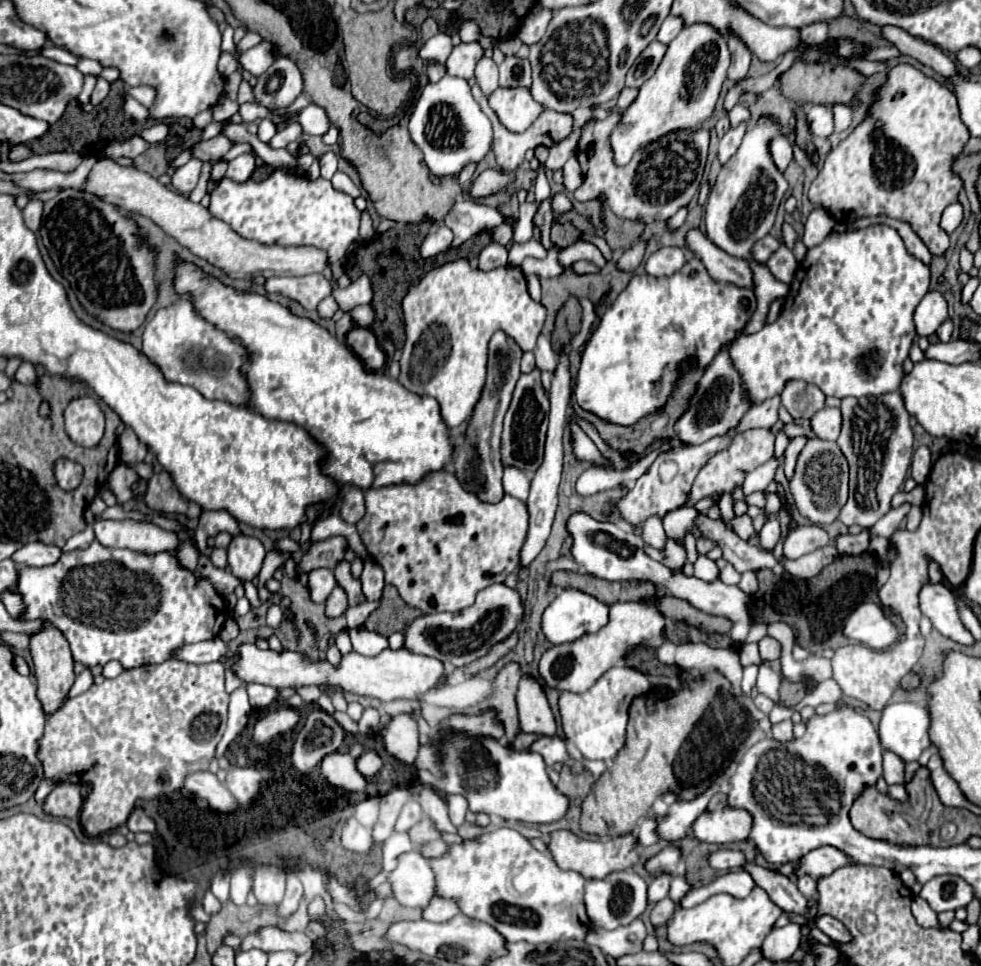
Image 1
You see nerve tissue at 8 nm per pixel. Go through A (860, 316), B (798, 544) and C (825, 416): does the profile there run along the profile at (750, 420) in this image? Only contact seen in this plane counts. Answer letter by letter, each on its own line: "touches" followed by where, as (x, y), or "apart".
A: touches (765, 400)
B: apart
C: apart

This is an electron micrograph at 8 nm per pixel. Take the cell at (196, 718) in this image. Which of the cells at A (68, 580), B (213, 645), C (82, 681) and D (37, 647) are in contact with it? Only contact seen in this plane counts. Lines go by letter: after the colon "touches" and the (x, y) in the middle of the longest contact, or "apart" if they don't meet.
A: touches (146, 664)
B: touches (192, 662)
C: touches (80, 693)
D: touches (58, 708)

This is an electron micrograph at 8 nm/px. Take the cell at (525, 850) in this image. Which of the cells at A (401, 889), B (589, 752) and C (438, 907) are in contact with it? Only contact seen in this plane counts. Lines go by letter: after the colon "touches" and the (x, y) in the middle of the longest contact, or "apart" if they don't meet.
A: touches (433, 874)
B: apart
C: touches (450, 899)

